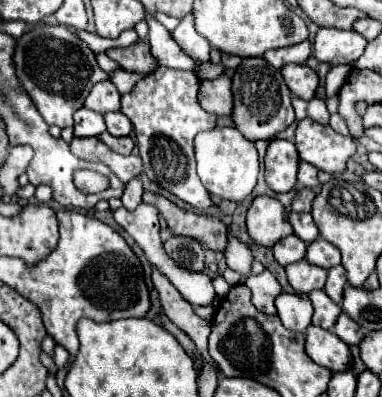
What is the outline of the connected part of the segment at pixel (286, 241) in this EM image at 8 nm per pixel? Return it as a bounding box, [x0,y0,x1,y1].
[272,235,306,267]

